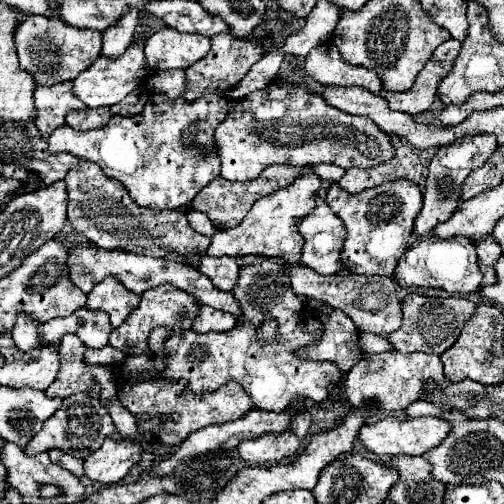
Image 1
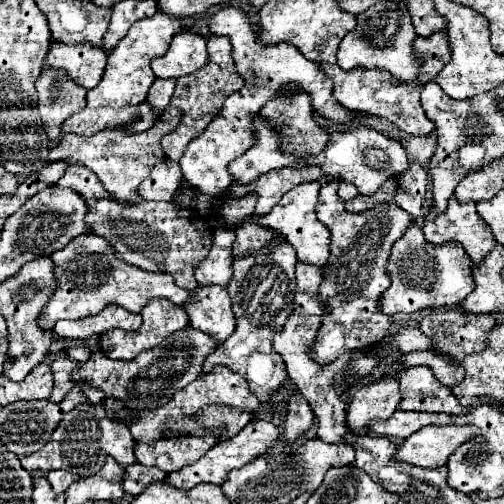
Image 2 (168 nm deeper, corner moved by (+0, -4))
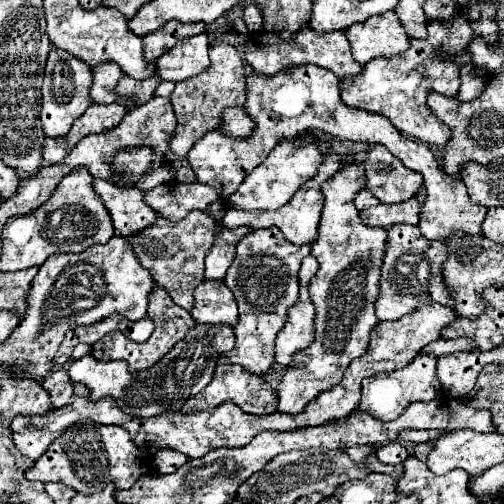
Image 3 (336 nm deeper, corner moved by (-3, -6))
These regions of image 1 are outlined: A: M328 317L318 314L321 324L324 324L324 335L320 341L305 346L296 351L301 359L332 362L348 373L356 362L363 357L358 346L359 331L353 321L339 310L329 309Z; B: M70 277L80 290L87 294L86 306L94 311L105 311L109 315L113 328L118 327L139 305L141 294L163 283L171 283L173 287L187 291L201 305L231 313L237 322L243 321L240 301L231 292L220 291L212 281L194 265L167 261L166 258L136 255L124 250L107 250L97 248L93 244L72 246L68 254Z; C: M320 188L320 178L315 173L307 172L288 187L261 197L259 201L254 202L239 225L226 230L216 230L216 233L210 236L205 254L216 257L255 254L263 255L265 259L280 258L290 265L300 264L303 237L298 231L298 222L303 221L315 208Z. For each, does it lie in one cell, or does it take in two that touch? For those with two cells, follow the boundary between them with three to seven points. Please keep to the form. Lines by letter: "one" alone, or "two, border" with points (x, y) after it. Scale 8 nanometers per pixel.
A: one
B: two, border (87, 294), (102, 278), (111, 274), (128, 289), (140, 295)
C: one

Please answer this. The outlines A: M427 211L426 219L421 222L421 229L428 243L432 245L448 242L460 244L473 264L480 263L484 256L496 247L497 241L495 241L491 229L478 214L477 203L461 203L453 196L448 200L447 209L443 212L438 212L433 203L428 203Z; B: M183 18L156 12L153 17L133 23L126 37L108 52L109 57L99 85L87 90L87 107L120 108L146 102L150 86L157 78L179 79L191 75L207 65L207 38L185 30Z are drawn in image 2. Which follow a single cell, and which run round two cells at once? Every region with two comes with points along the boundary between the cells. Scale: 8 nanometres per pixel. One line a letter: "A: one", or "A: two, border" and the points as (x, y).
A: one
B: two, border (184, 30), (181, 30), (170, 41), (166, 52), (151, 60), (150, 67), (156, 78)

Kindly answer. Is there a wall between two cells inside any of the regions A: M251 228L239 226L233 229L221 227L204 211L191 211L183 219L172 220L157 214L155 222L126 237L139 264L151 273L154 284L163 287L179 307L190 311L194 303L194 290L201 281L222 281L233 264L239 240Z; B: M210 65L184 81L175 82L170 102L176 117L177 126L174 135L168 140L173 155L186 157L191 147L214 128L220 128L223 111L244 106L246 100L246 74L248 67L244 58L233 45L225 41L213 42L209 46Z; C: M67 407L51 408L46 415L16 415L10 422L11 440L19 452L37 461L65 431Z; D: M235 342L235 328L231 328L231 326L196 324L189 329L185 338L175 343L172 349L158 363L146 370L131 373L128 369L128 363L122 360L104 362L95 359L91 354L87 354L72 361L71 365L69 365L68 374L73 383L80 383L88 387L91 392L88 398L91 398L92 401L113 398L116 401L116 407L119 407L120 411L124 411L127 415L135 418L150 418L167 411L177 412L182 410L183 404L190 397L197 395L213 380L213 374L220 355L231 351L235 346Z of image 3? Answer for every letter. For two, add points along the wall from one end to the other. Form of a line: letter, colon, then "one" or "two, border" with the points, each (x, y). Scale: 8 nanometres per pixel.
A: two, border (218, 224), (216, 226), (214, 243), (203, 260), (203, 276), (205, 279)
B: one
C: one
D: one

